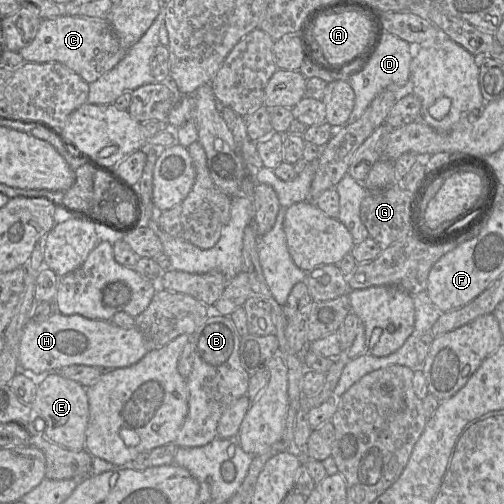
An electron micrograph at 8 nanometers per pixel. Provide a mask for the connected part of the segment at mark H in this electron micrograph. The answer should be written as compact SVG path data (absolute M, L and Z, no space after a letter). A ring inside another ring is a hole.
M56 311L43 321L28 321L19 343L19 366L34 374L57 372L71 365L87 365L105 371L131 366L140 361L150 350L145 337L136 328L120 328L108 320L88 319L78 314L63 315Z

